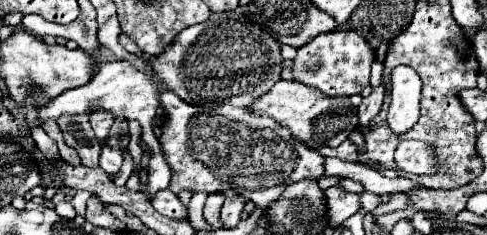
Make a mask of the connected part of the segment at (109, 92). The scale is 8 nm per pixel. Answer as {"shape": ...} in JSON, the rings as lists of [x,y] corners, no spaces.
{"shape":[[[109,62],[101,64],[99,72],[93,76],[93,80],[81,88],[65,90],[65,94],[59,94],[57,98],[51,98],[49,104],[37,108],[37,118],[41,122],[47,120],[57,120],[63,114],[79,116],[79,114],[91,114],[93,110],[105,110],[111,112],[115,118],[125,118],[125,120],[137,120],[147,132],[147,148],[159,146],[157,136],[151,130],[151,120],[155,118],[155,110],[159,106],[159,94],[155,88],[155,82],[151,78],[145,78],[145,74],[137,68],[133,68],[129,62]]]}

